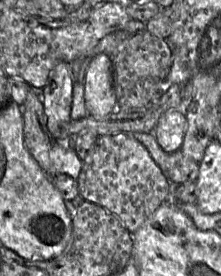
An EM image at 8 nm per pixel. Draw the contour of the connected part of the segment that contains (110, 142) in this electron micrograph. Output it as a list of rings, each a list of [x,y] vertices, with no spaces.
[[[133,135],[98,136],[77,177],[79,195],[116,215],[134,234],[170,198],[171,184],[145,146]]]

